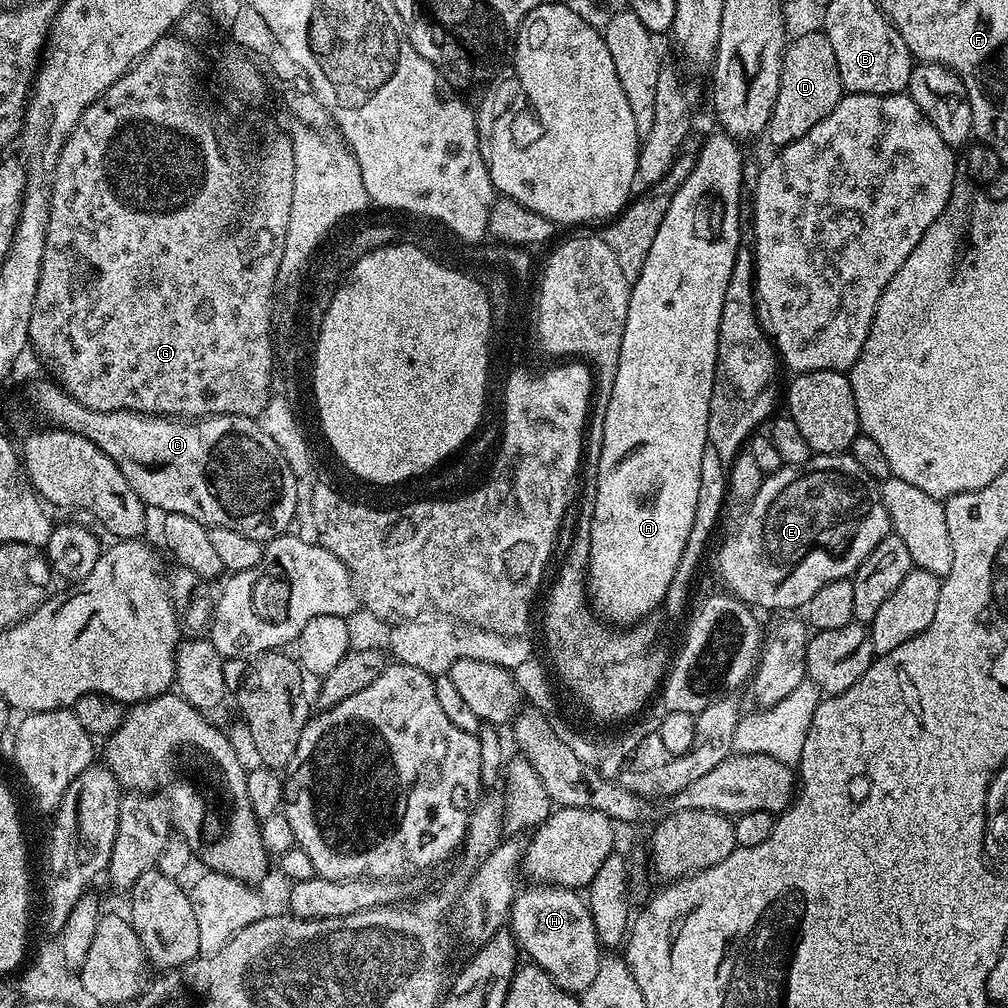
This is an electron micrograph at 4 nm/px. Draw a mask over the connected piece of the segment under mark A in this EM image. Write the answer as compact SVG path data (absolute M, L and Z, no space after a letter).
M716 130L701 146L696 165L677 186L676 193L668 196L666 214L628 296L618 370L602 426L602 454L594 465L596 501L592 507L587 578L591 607L614 626L631 626L663 605L694 525L702 454L708 445L722 302L726 302L726 286L730 286L730 274L742 247L740 187L744 184L744 156L739 147L723 130Z

